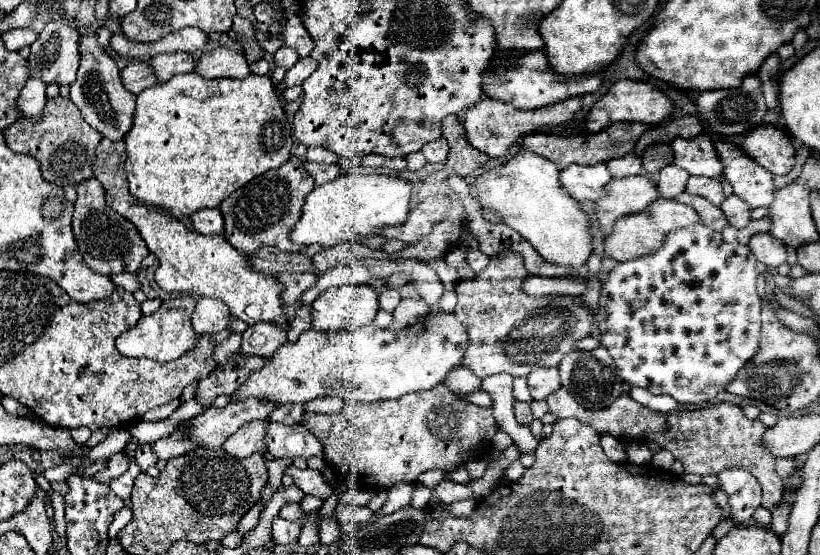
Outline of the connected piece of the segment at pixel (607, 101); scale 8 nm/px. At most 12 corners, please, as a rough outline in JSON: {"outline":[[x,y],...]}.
{"outline":[[618,80],[588,114],[588,132],[614,122],[658,124],[674,102],[648,82]]}

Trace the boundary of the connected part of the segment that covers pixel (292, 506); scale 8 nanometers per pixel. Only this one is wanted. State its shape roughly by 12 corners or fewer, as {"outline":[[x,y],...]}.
{"outline":[[288,502],[280,508],[278,516],[288,520],[306,522],[306,514],[296,502]]}

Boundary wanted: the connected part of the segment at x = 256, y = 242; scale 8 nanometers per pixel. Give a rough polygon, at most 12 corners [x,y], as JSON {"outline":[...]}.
{"outline":[[292,156],[220,204],[224,238],[302,252],[290,232],[314,180]]}

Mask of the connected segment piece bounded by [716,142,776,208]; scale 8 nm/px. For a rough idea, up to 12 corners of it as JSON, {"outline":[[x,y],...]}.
{"outline":[[716,142],[722,176],[752,208],[770,206],[772,174],[732,142]]}

